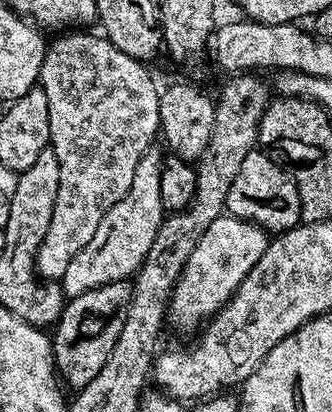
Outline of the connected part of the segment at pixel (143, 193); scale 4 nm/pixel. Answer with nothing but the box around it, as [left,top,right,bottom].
[59,145,167,296]

